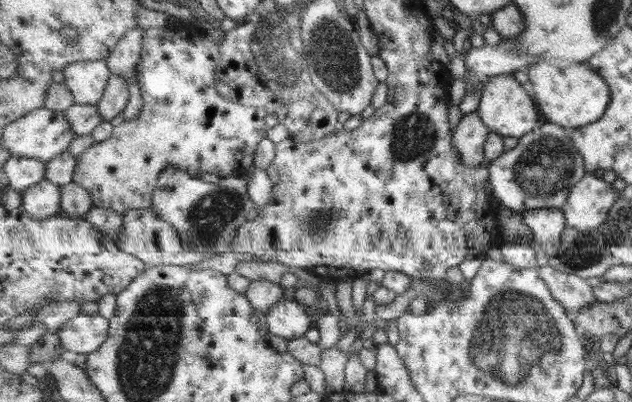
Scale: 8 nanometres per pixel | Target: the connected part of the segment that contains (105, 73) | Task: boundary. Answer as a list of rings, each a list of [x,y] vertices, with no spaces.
[[[106,60],[76,62],[62,72],[64,84],[69,87],[76,103],[96,106],[106,92],[111,73]]]

